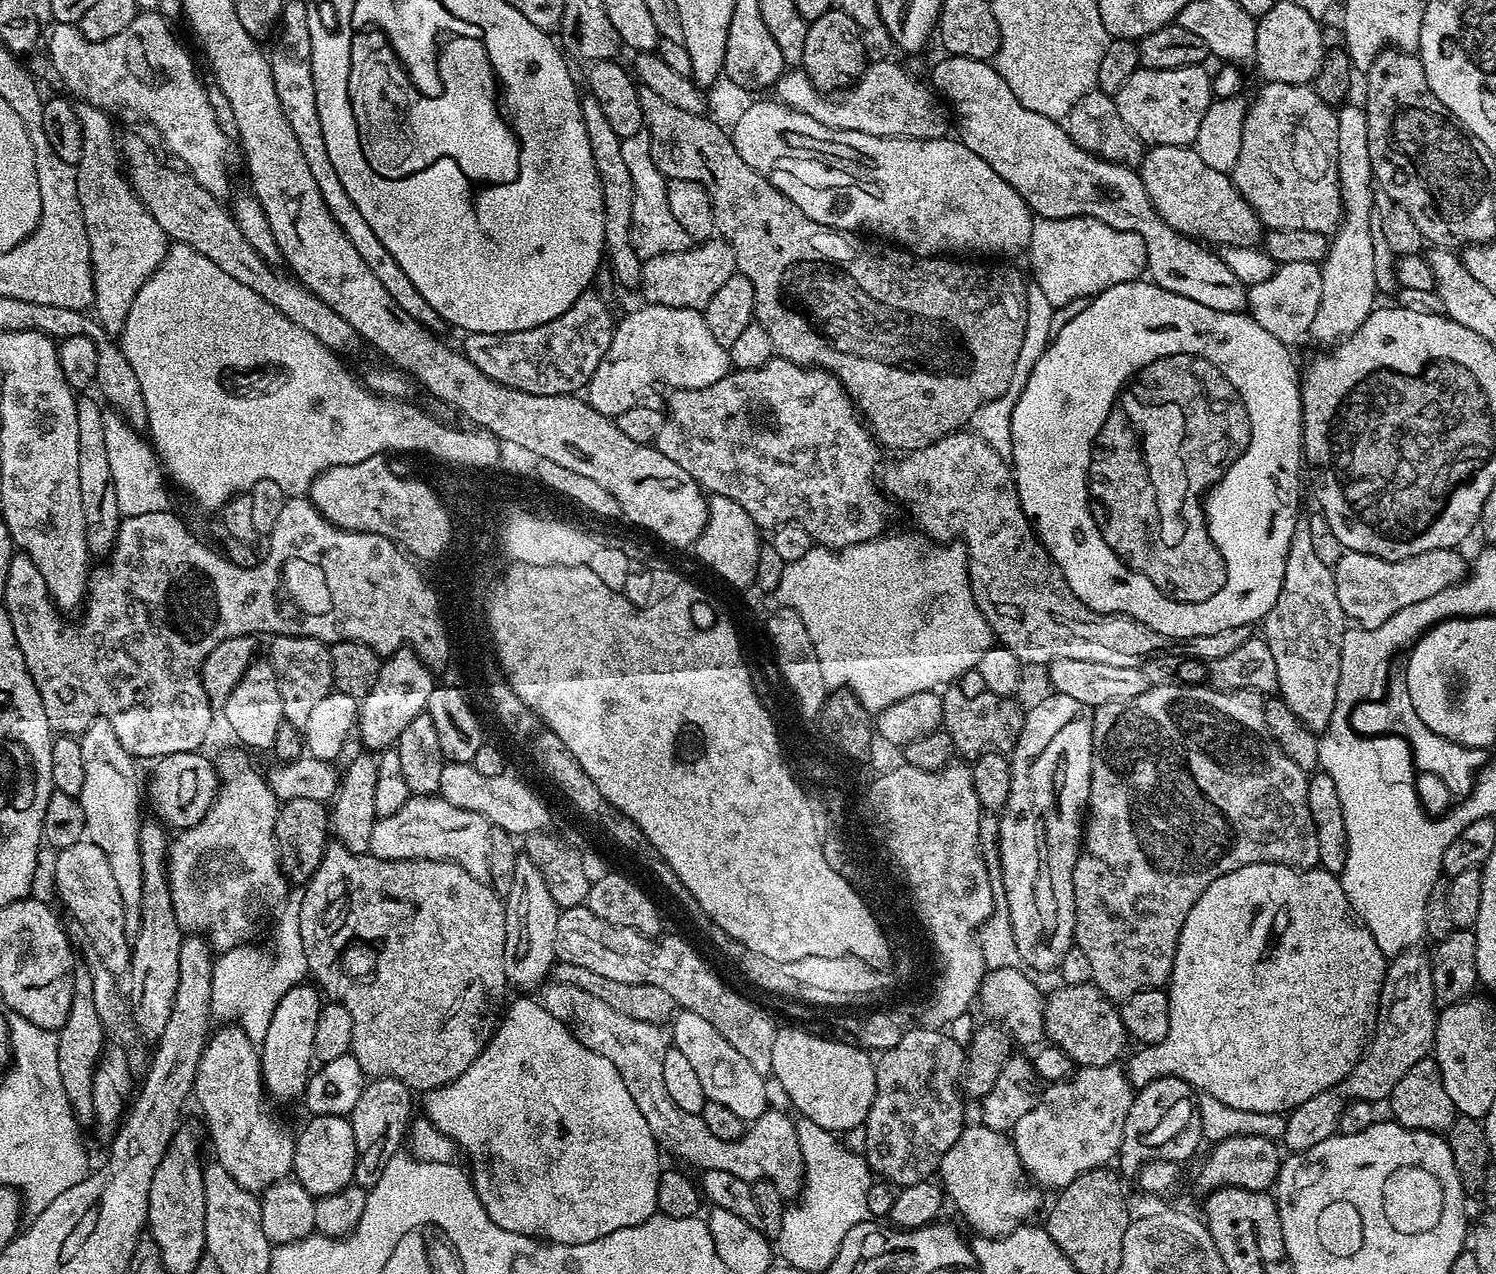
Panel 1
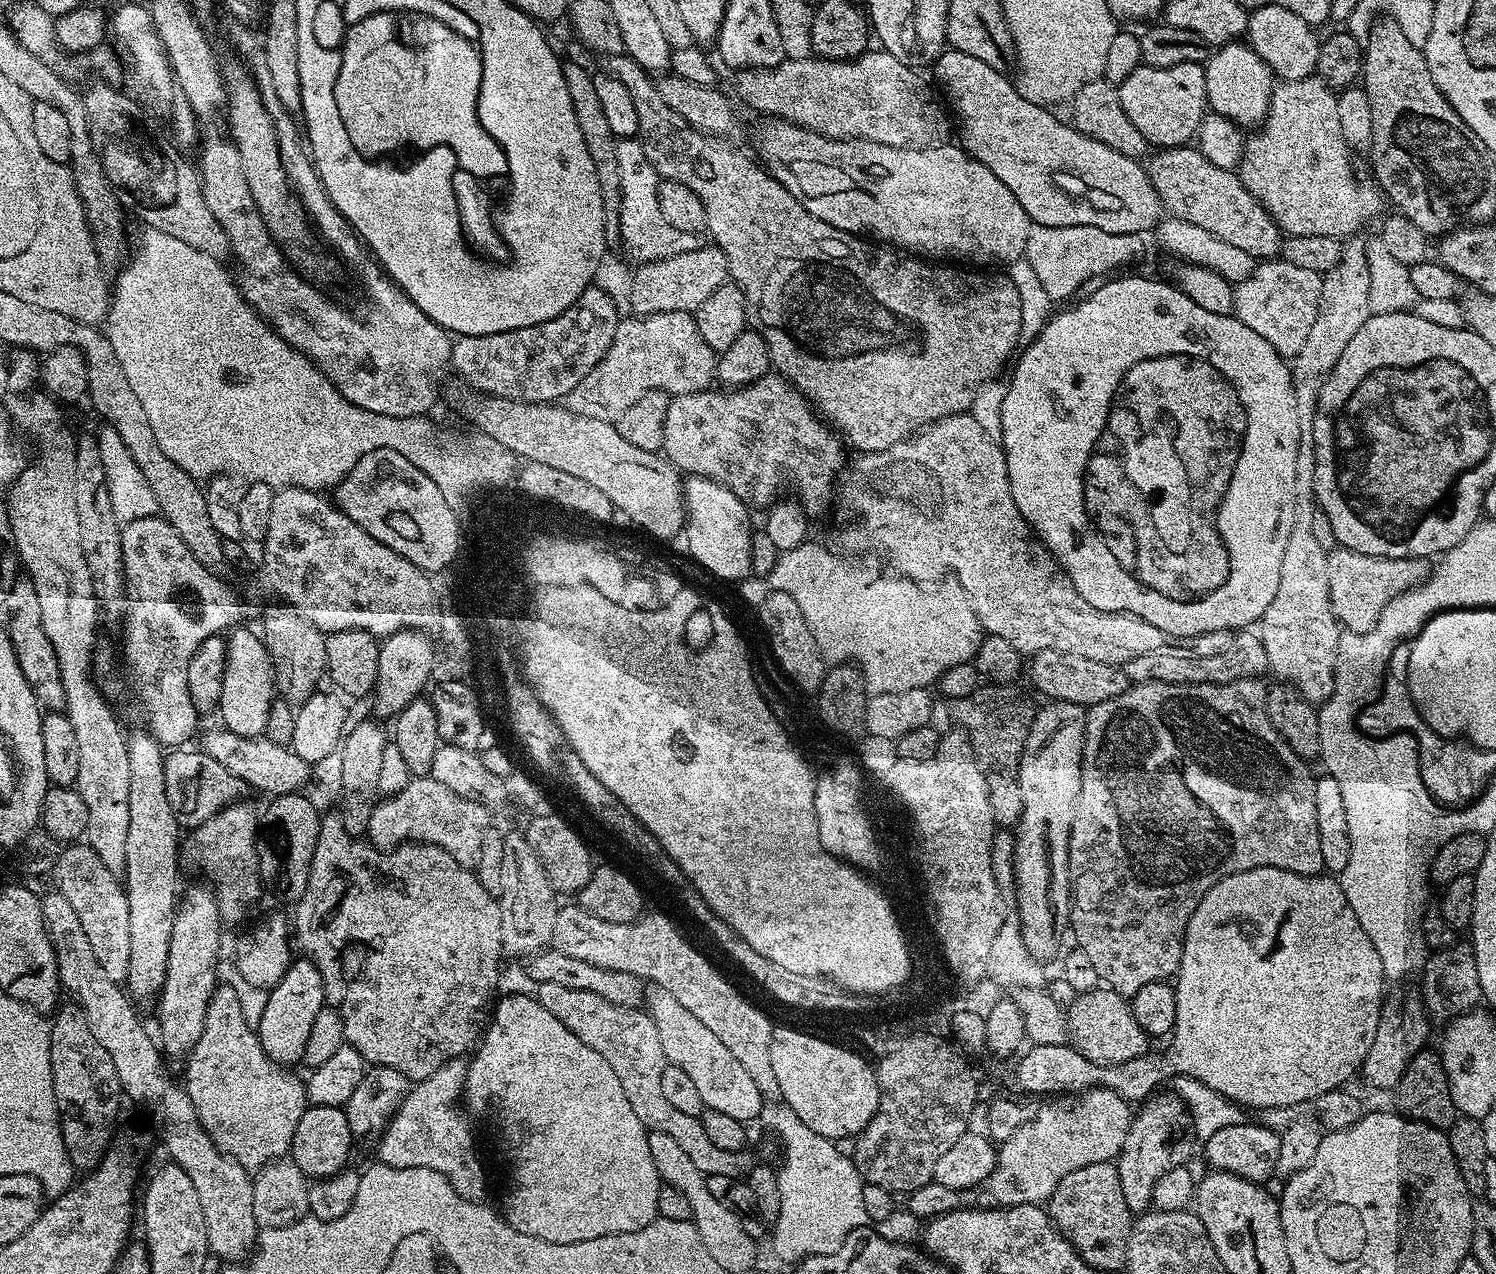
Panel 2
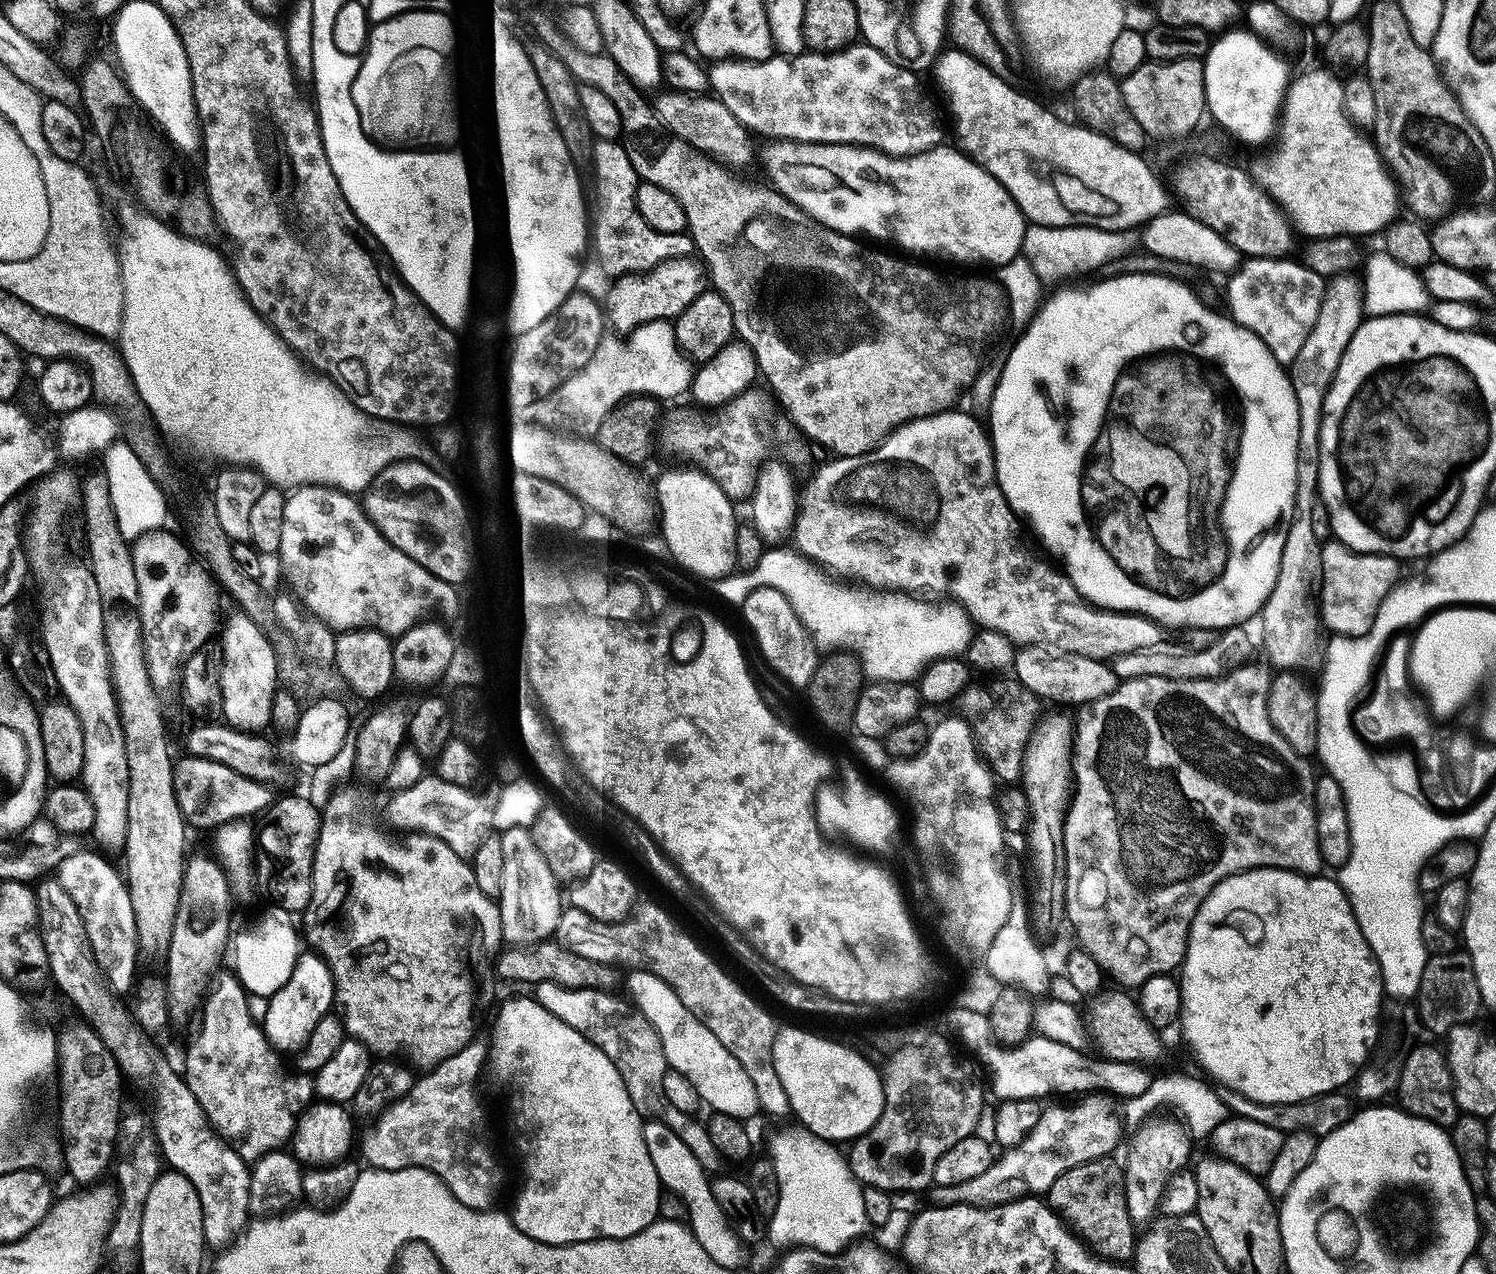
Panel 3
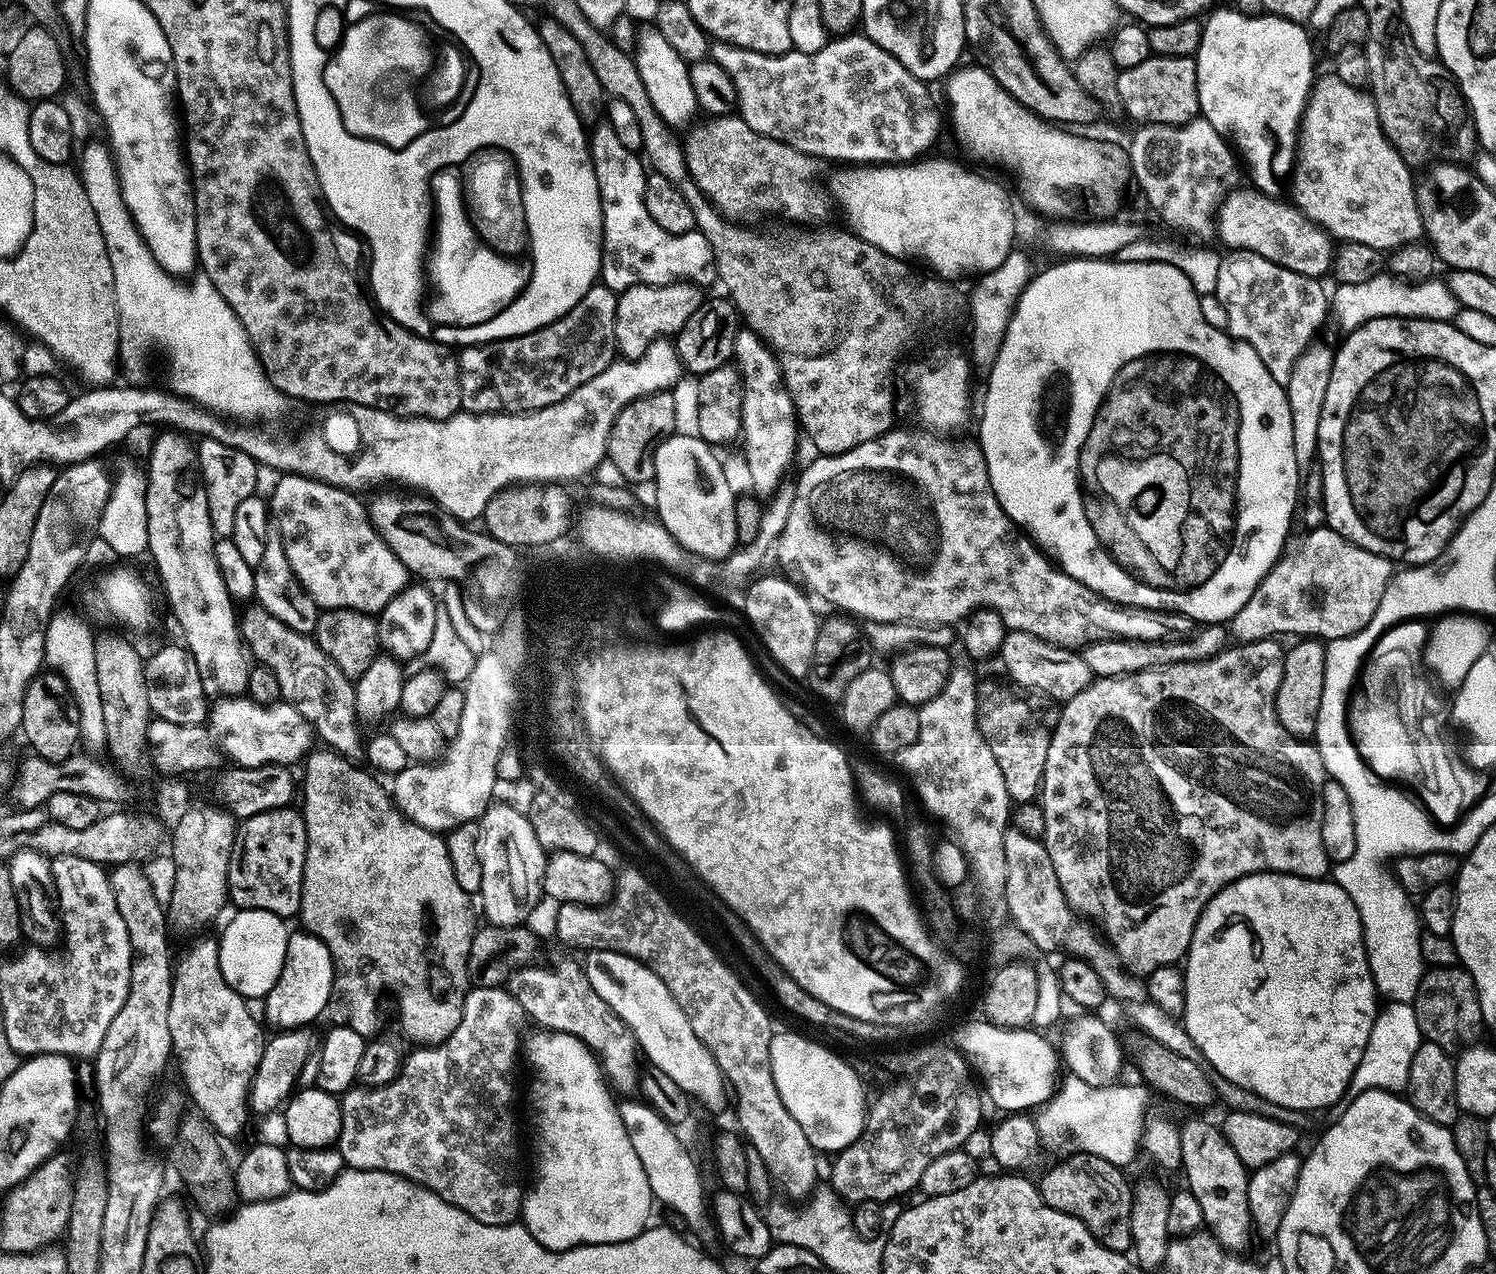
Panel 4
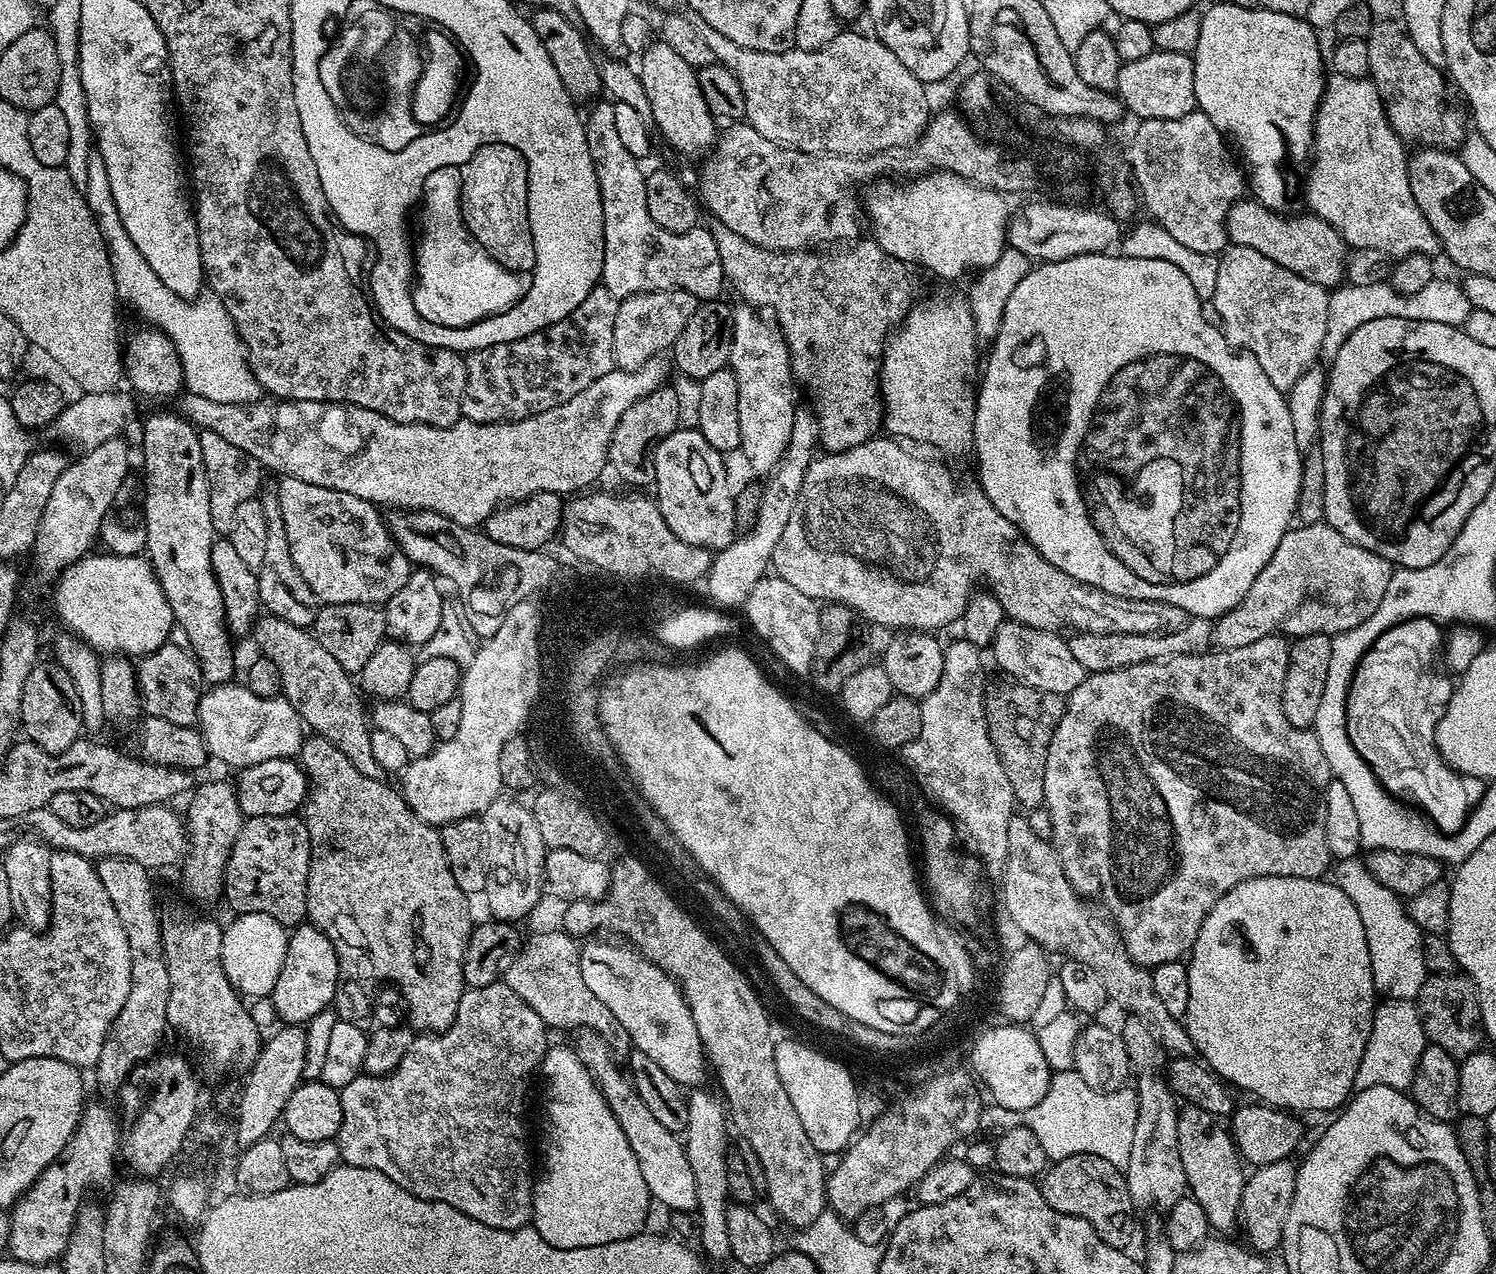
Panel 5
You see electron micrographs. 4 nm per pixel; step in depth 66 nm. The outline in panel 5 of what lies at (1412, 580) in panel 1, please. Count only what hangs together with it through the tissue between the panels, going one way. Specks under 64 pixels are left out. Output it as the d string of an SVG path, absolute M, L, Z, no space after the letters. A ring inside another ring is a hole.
M1326 522L1289 527L1282 542L1278 542L1270 562L1266 562L1258 578L1254 578L1254 586L1250 586L1246 598L1215 621L1215 647L1250 646L1250 642L1258 642L1258 638L1267 636L1295 638L1320 632L1323 636L1333 637L1354 630L1354 626L1366 622L1366 618L1378 610L1378 602L1382 602L1384 587L1390 582L1393 571L1394 566L1389 560L1362 546L1351 544Z

